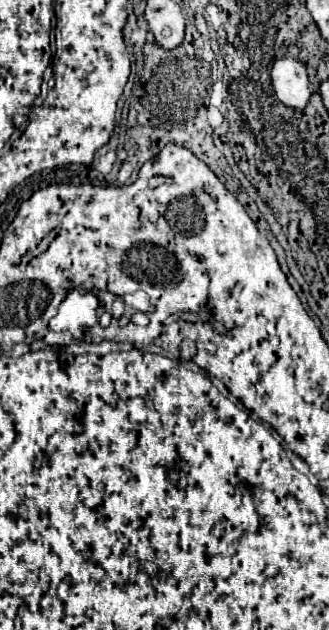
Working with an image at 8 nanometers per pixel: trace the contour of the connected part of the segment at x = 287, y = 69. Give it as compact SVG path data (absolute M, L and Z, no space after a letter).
M288 56L276 60L270 76L272 76L274 92L280 102L296 110L302 110L308 104L312 90L310 90L306 66L300 60Z

